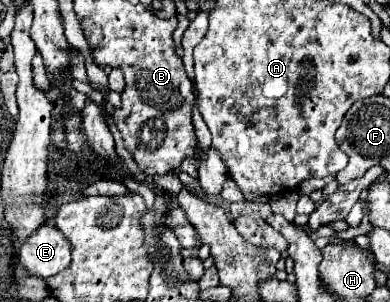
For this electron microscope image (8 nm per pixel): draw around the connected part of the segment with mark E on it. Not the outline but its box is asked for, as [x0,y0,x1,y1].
[18,225,72,279]

